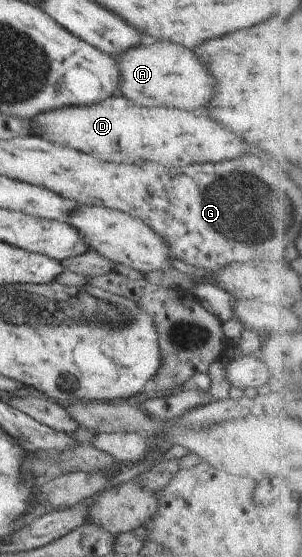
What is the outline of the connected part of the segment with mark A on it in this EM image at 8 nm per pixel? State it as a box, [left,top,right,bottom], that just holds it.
[113,42,214,113]

